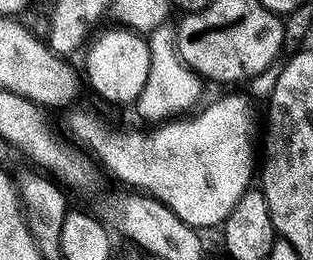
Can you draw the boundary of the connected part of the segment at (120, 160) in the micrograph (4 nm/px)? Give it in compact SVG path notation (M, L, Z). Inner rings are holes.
M248 94L225 95L222 99L215 100L214 103L207 103L208 102L206 102L196 113L190 114L188 117L170 119L160 125L154 126L152 129L145 129L149 131L124 131L121 127L112 127L111 124L104 123L99 116L92 115L89 111L73 110L68 112L70 115L65 119L65 127L70 131L68 134L72 136L72 138L76 140L76 142L80 144L80 146L84 148L84 150L88 152L88 154L92 156L92 158L96 160L106 172L109 170L119 182L126 183L126 185L129 186L126 188L136 189L138 192L153 196L154 199L159 200L163 205L167 205L171 209L171 213L175 213L175 217L182 219L188 227L194 229L202 229L201 227L214 227L214 229L217 229L224 224L225 218L231 213L231 209L235 209L235 204L238 203L239 197L243 197L243 193L250 190L252 183L249 182L251 182L252 179L254 182L255 159L253 163L253 154L255 154L256 151L258 154L259 151L259 123L257 127L257 115L253 112L253 104L255 103Z

